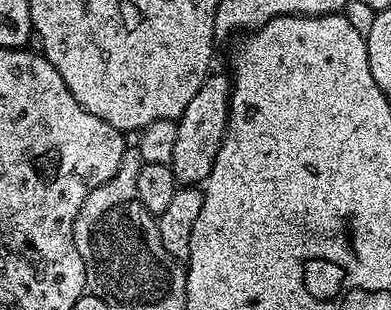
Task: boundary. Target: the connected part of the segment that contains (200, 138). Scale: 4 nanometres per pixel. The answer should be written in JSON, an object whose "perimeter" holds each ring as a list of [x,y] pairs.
{"perimeter":[[[216,70],[205,78],[202,86],[198,86],[198,94],[190,98],[190,106],[182,110],[178,121],[174,158],[170,165],[172,173],[181,185],[200,186],[208,179],[214,166],[214,158],[218,158],[218,150],[224,141],[224,130],[228,127],[228,103],[231,97],[229,77]]]}

